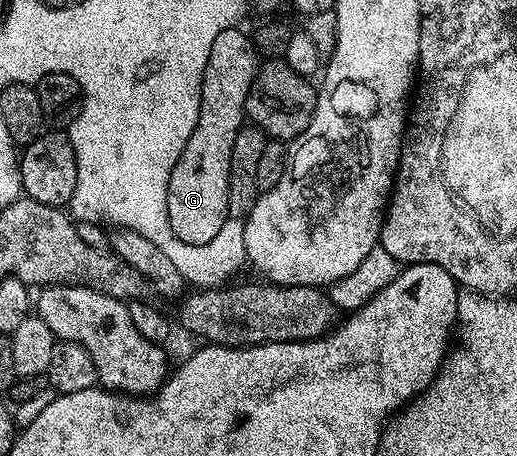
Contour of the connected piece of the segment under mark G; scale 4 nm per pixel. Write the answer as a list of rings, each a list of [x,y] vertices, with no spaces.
[[[242,28],[225,30],[220,32],[220,36],[216,36],[216,41],[212,44],[212,52],[208,56],[208,64],[204,68],[200,120],[196,124],[184,152],[180,152],[180,160],[176,160],[176,168],[172,168],[172,176],[168,184],[168,220],[172,224],[172,232],[176,232],[176,236],[180,236],[180,240],[184,240],[188,244],[211,245],[228,225],[232,144],[236,140],[238,131],[244,125],[246,97],[252,88],[254,75],[258,73],[259,65],[260,55],[254,49],[251,35],[245,34]]]

